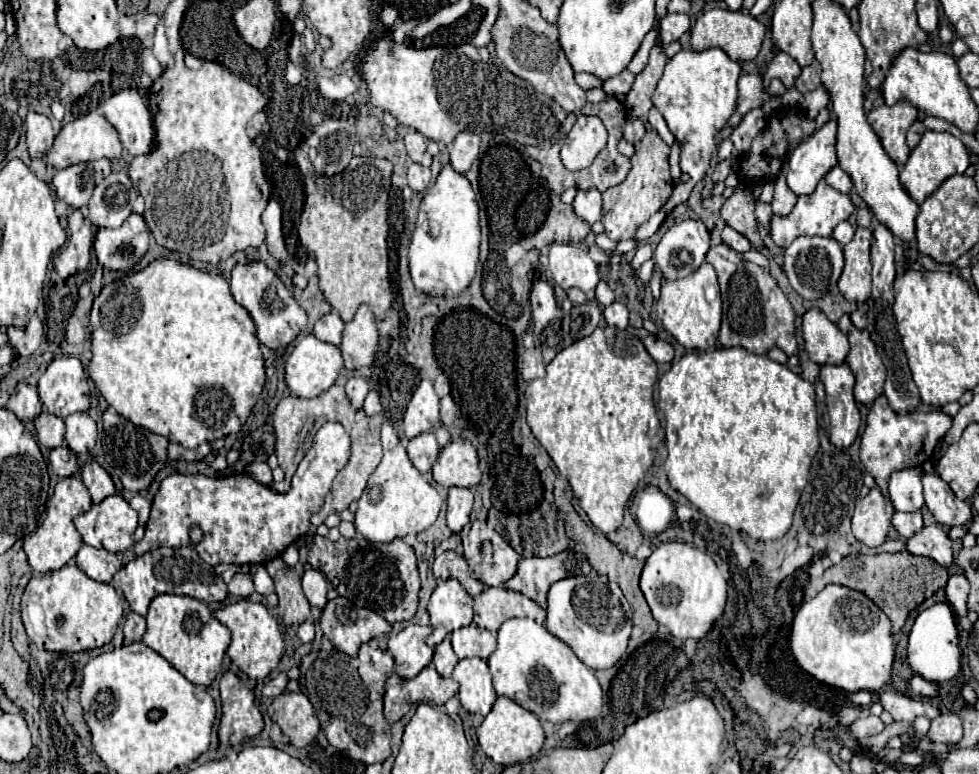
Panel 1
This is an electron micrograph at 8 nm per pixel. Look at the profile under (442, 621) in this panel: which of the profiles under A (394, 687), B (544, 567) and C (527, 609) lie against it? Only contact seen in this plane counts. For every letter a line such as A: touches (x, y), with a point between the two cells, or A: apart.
A: apart
B: apart
C: touches (473, 609)

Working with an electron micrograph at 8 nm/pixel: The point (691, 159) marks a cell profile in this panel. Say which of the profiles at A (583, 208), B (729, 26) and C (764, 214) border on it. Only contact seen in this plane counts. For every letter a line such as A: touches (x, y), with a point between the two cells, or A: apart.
A: apart
B: touches (718, 48)
C: apart

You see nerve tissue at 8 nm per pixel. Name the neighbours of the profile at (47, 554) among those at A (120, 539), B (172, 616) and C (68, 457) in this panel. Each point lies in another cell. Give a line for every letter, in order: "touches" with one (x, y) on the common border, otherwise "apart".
A: touches (76, 527)
B: apart
C: touches (70, 475)

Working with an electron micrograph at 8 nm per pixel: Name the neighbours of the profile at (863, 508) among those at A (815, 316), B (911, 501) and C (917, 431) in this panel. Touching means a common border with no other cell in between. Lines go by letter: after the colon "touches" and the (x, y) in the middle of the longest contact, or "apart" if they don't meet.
A: apart
B: touches (890, 501)
C: touches (881, 490)

